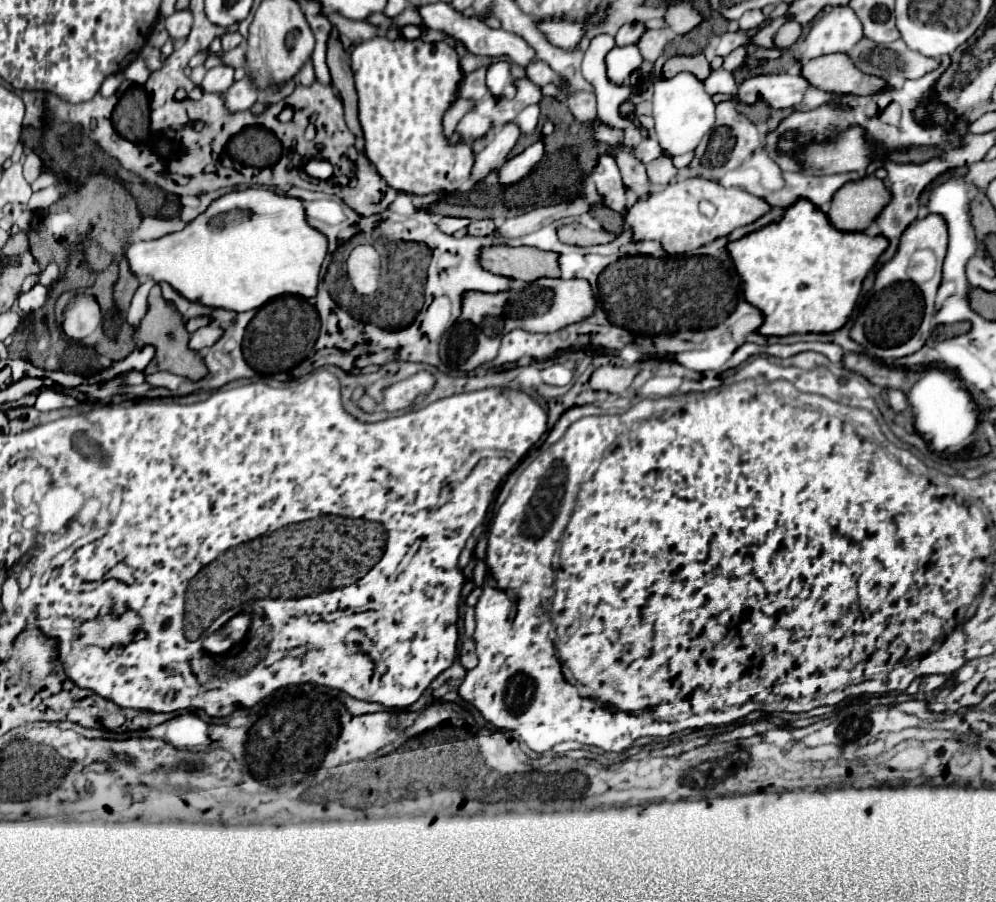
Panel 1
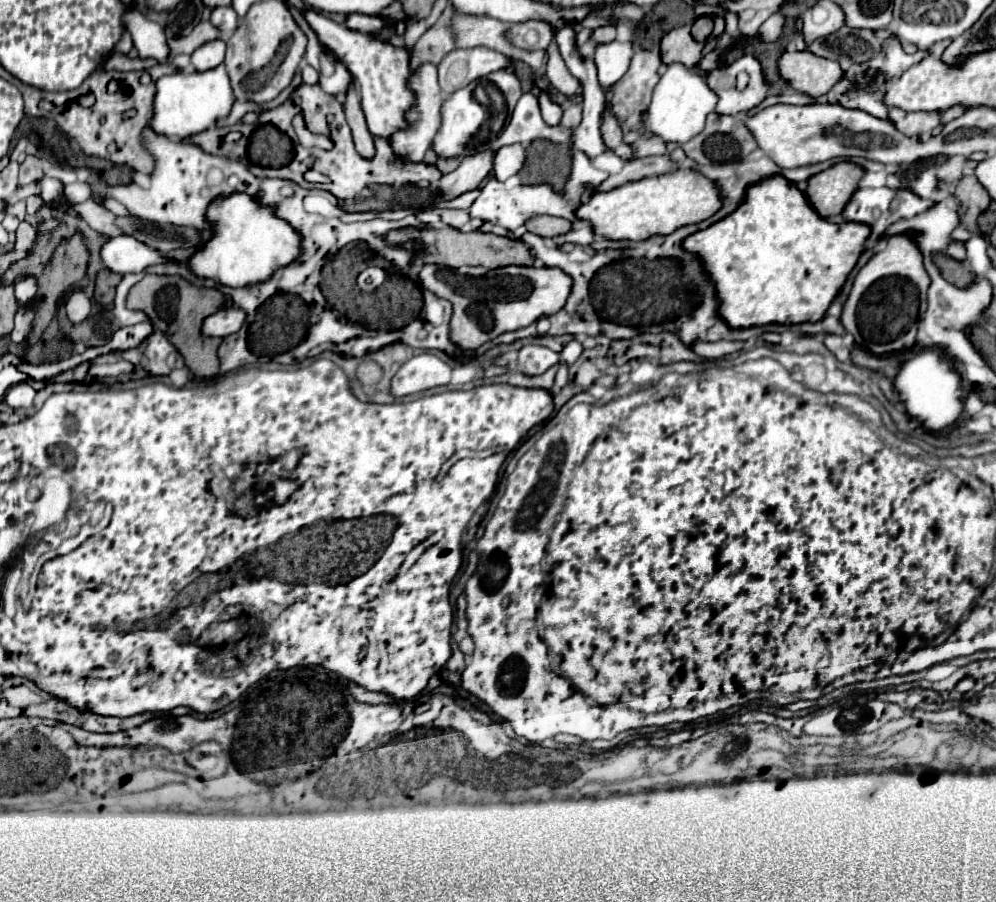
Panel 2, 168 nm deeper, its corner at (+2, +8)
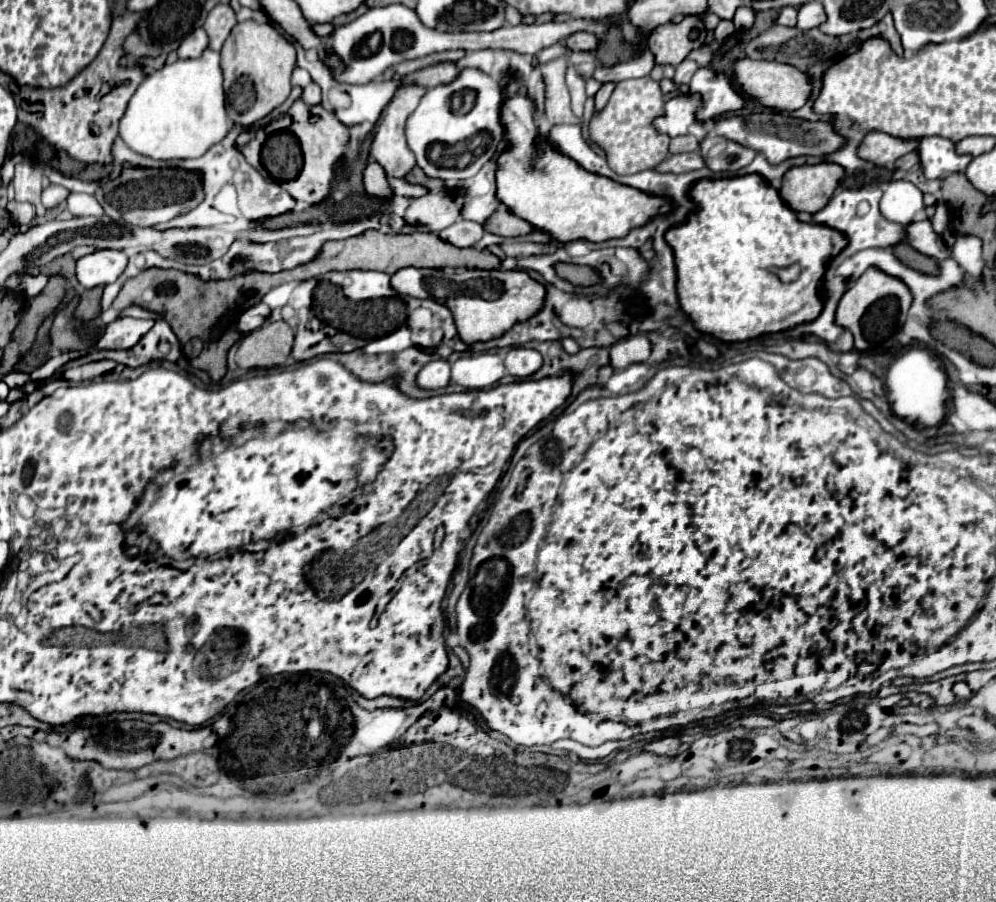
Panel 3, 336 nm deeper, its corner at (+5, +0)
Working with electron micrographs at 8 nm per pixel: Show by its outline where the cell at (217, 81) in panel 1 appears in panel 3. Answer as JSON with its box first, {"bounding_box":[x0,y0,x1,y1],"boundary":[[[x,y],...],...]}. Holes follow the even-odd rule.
{"bounding_box":[178,27,208,59],"boundary":[[[202,27],[194,29],[178,47],[178,57],[180,59],[190,59],[190,57],[200,57],[202,51],[208,47],[208,37]]]}

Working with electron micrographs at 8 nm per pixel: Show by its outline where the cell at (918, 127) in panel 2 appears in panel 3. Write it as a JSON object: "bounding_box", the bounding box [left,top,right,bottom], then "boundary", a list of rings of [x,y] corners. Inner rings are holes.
{"bounding_box":[856,133,918,167],"boundary":[[[870,133],[862,139],[856,153],[858,153],[858,157],[862,157],[868,163],[874,163],[878,167],[886,167],[888,163],[894,163],[902,155],[914,151],[916,145],[918,145],[918,141],[896,139],[886,133]]]}

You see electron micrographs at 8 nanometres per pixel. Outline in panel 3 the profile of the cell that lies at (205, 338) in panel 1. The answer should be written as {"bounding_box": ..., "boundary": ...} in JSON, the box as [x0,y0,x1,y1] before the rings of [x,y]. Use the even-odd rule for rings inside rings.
{"bounding_box":[238,303,270,333],"boundary":[[[258,303],[258,305],[254,305],[254,307],[250,307],[248,311],[244,311],[242,315],[240,315],[240,319],[238,319],[238,331],[240,333],[250,333],[250,331],[254,331],[254,329],[258,329],[258,327],[262,327],[262,323],[266,321],[266,317],[270,315],[270,307],[266,305],[266,303]]]}

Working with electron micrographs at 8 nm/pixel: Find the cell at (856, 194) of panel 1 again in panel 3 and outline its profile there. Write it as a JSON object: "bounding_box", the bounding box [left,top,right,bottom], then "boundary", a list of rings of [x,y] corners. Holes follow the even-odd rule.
{"bounding_box":[780,163,842,213],"boundary":[[[836,163],[792,167],[782,177],[780,197],[794,211],[816,213],[830,201],[842,173],[842,167]]]}

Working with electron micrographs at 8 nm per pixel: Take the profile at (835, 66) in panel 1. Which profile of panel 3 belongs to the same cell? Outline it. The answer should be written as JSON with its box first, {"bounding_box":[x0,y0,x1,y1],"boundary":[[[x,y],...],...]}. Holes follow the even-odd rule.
{"bounding_box":[732,57,812,113],"boundary":[[[742,57],[734,61],[732,69],[734,69],[734,79],[738,81],[738,85],[762,107],[790,113],[800,109],[810,97],[810,89],[812,89],[810,79],[806,77],[806,73],[802,73],[800,69],[792,65],[782,65],[776,61],[752,61],[748,57]]]}

